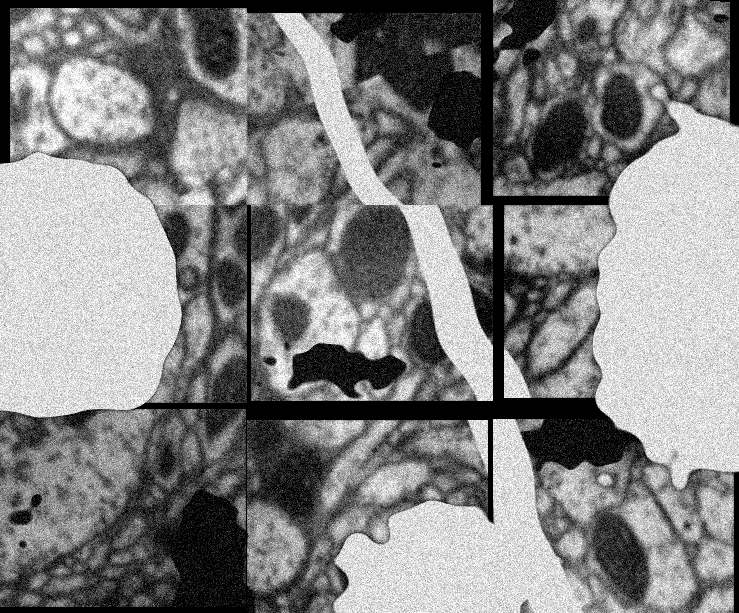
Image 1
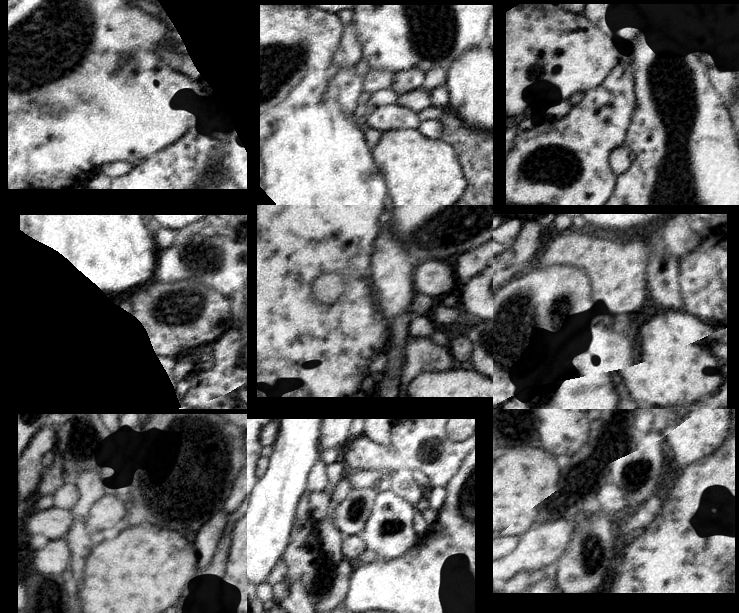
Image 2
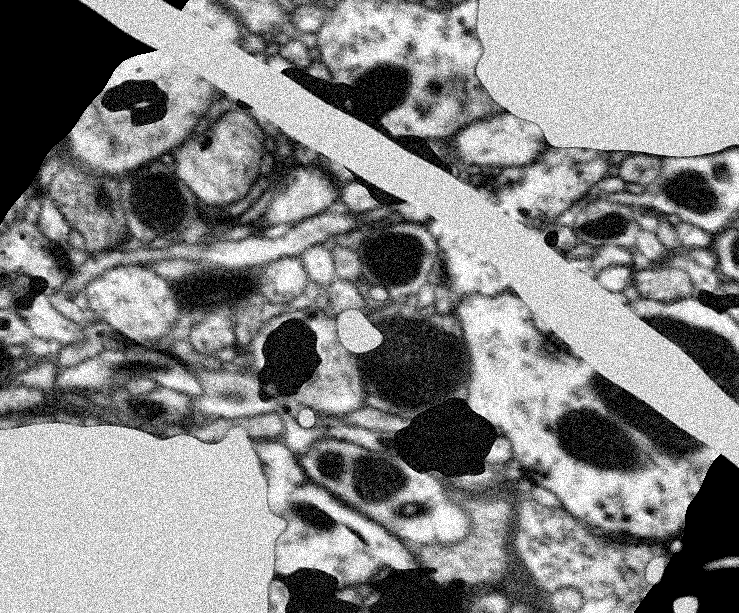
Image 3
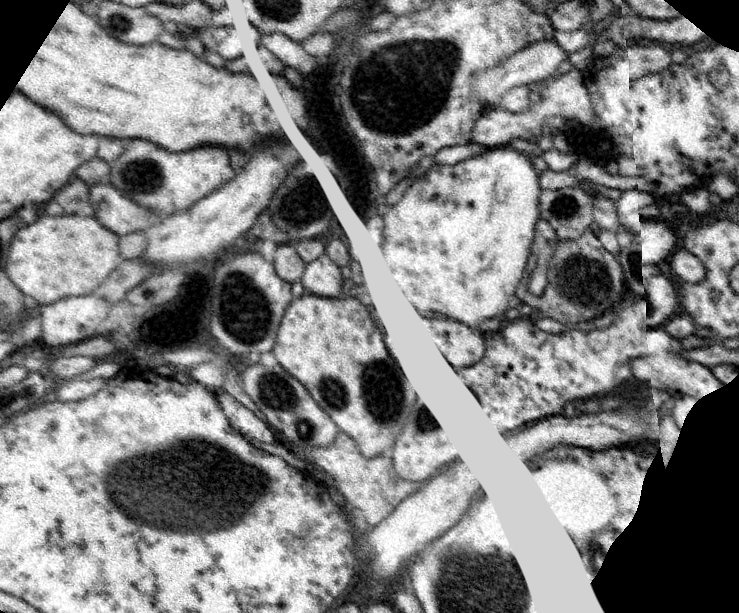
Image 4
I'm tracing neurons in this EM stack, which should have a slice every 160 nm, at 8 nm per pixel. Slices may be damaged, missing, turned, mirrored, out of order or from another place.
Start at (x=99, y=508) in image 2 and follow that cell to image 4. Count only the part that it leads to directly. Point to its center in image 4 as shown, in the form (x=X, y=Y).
(x=323, y=276)

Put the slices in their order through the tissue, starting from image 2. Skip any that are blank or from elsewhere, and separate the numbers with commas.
2, 3, 1, 4

